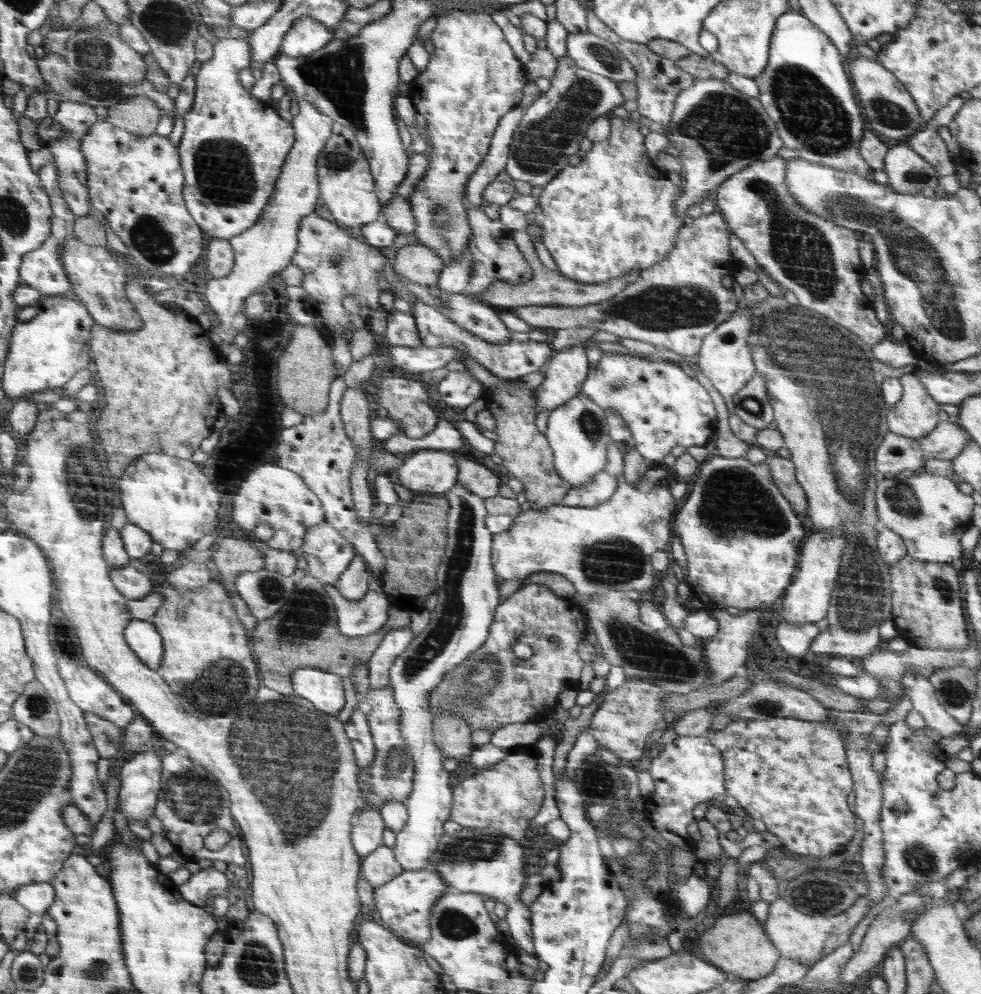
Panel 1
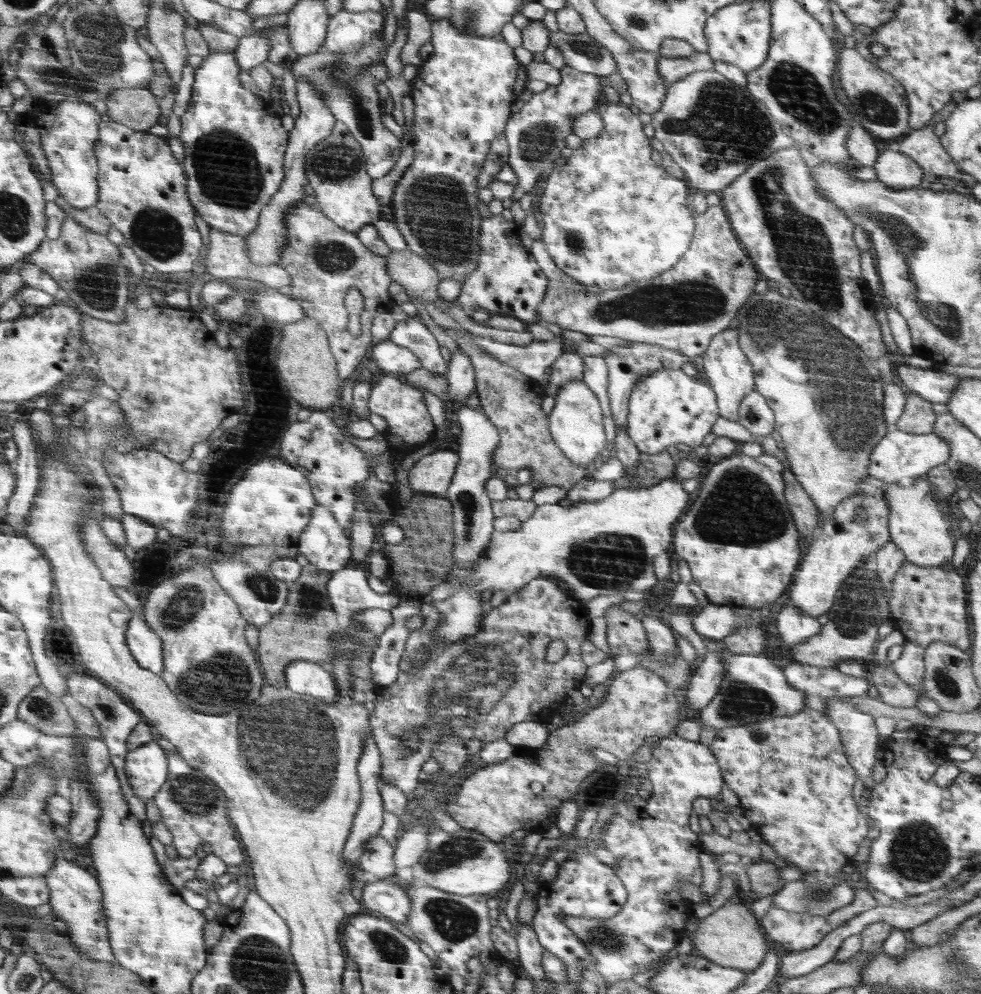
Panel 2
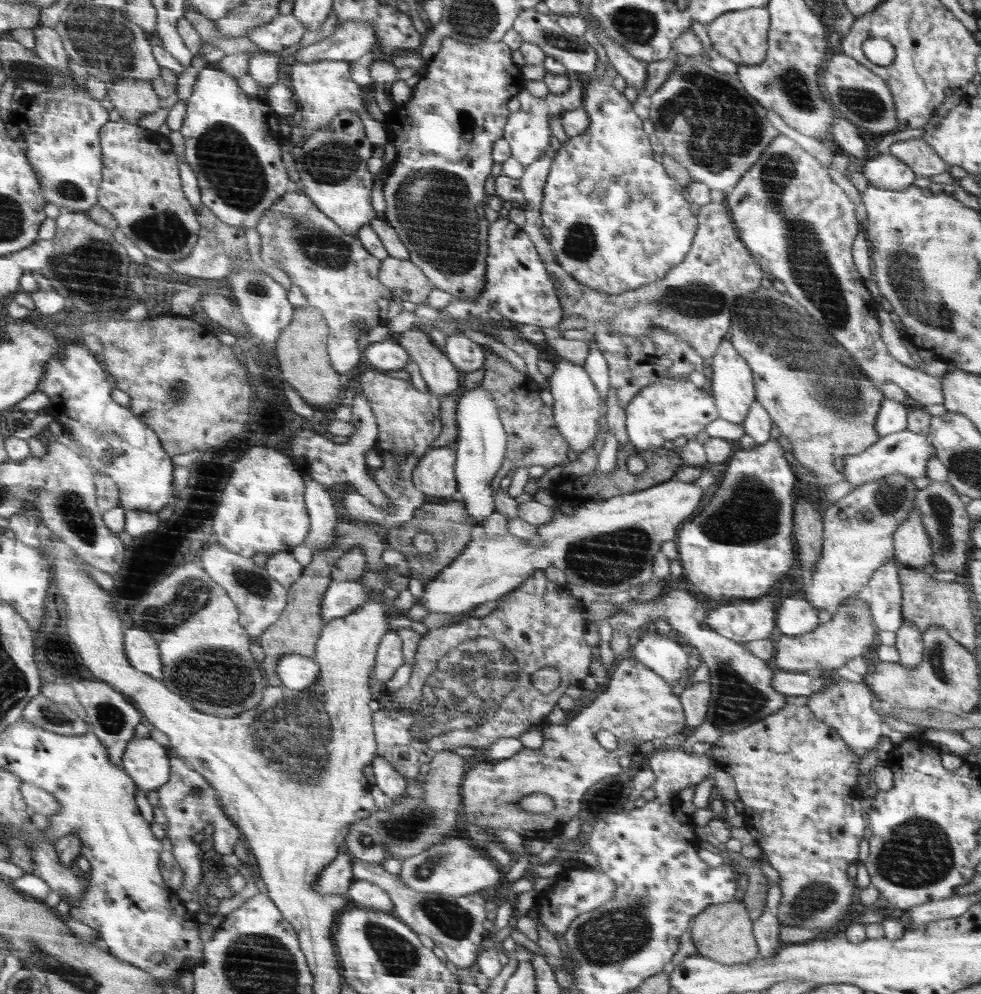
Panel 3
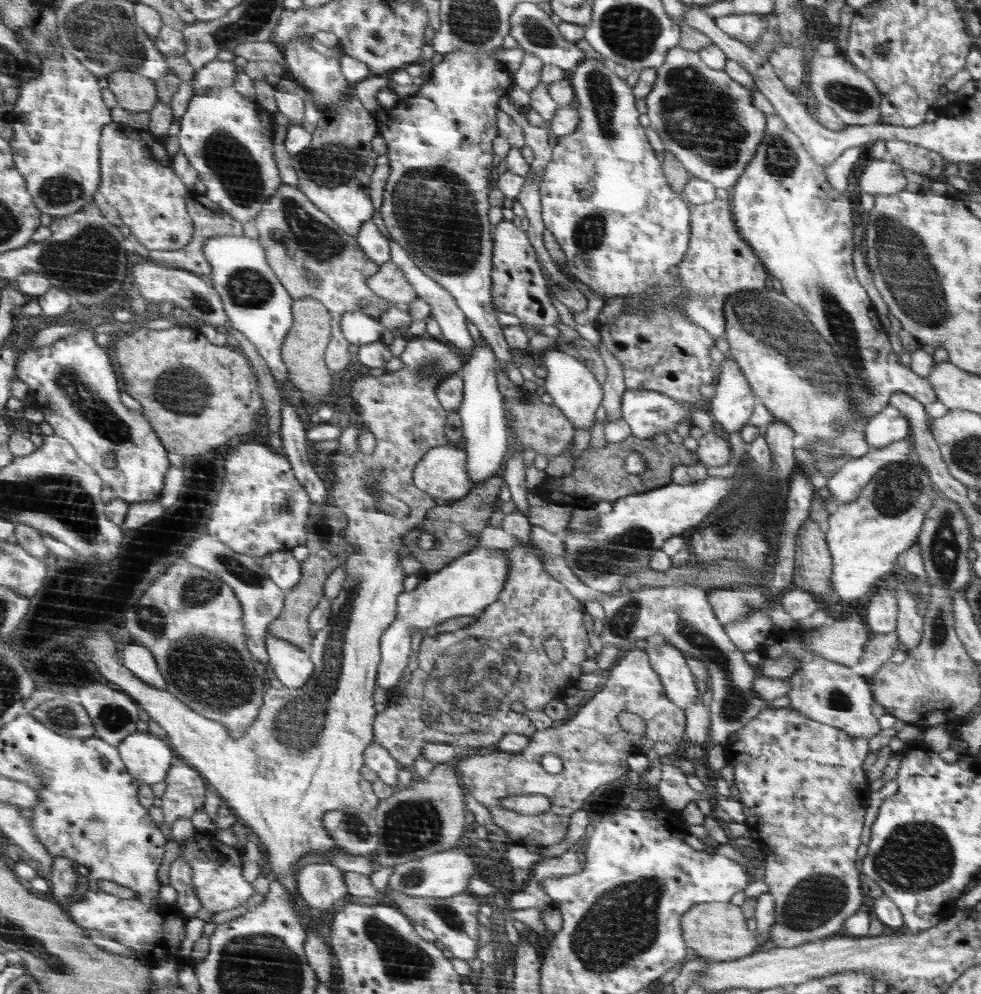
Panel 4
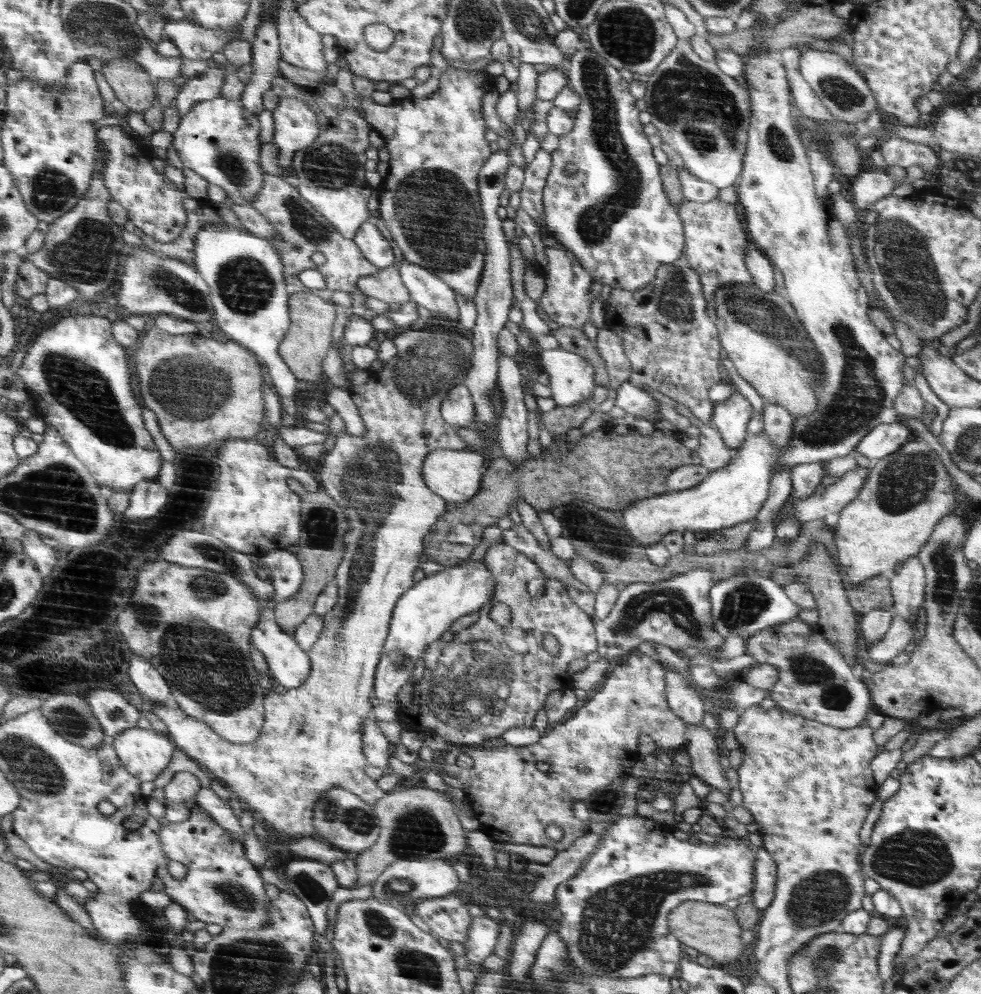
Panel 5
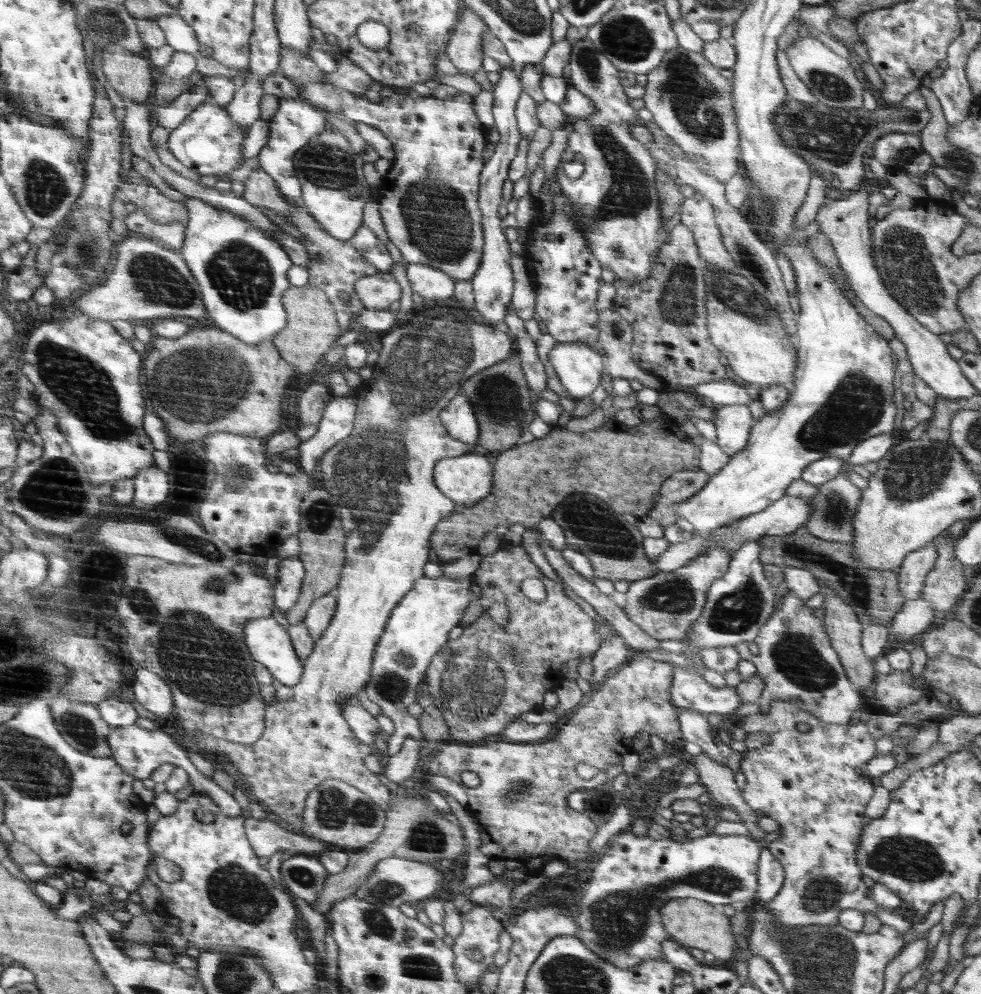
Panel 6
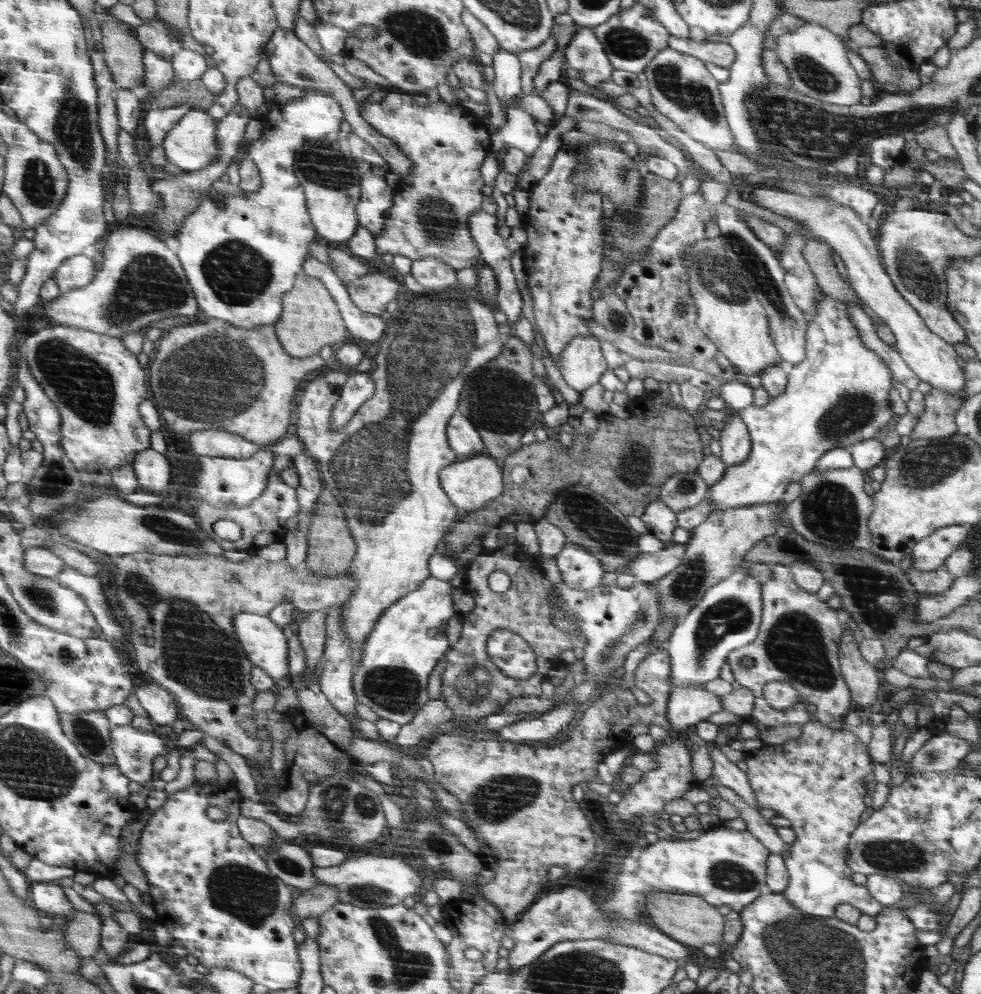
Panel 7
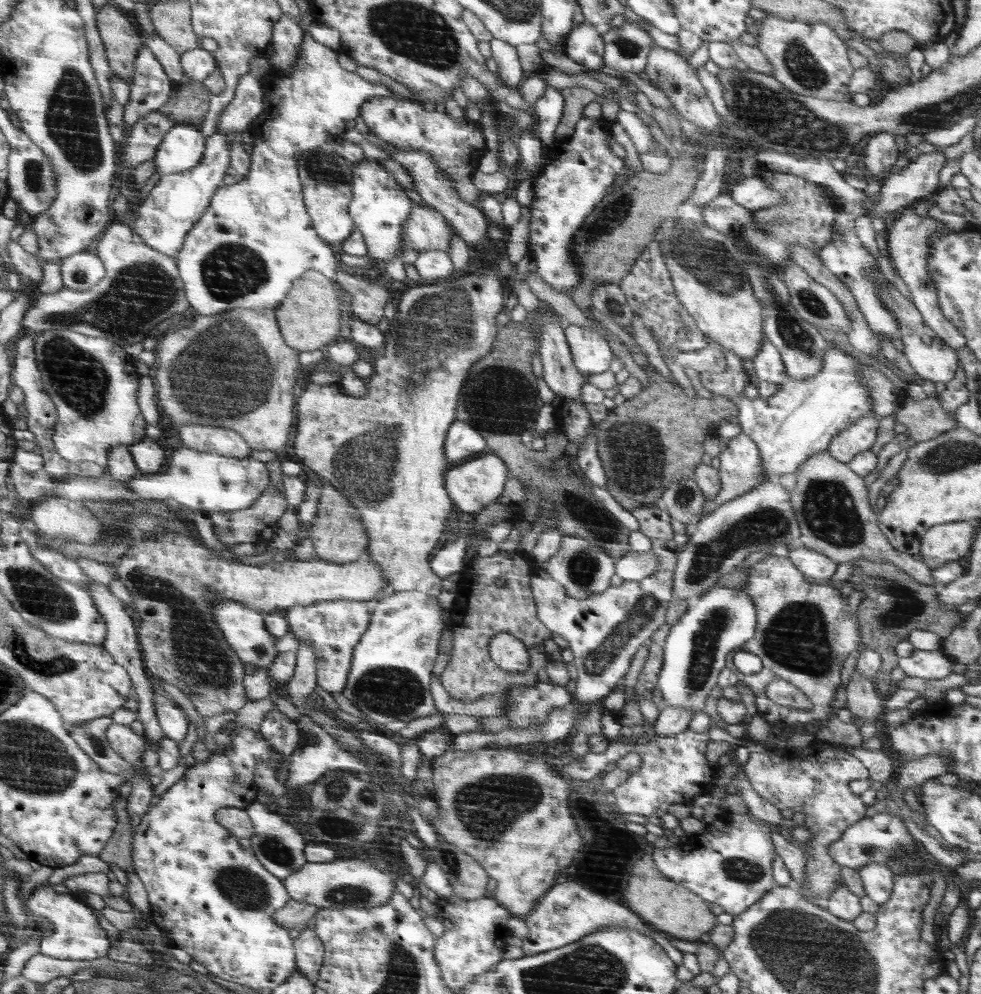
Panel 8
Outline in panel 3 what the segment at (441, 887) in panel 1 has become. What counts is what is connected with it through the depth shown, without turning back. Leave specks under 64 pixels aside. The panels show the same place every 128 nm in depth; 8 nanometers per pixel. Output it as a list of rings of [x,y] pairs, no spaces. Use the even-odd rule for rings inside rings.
[[[355,879],[347,893],[357,908],[389,913],[394,912],[394,903],[390,901],[388,893],[372,882]]]

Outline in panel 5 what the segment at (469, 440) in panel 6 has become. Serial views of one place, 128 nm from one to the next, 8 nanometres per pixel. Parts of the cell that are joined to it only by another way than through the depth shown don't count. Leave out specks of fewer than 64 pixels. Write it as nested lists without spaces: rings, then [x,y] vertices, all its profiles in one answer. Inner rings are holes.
[[[464,384],[455,386],[442,402],[441,414],[446,423],[457,428],[467,428],[474,423],[474,402]]]

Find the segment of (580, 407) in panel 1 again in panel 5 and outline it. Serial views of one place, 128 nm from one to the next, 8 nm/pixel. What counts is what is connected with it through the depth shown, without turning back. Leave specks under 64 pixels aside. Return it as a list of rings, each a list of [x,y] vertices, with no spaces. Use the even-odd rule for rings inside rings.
[[[562,347],[541,350],[539,364],[550,378],[549,387],[556,407],[580,406],[580,402],[594,396],[594,368],[582,356]]]

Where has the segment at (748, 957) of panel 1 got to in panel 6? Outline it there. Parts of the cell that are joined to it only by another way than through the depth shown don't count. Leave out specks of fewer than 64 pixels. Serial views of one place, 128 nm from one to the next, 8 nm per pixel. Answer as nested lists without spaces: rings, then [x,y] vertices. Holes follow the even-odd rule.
[[[694,898],[676,899],[661,906],[657,914],[664,921],[670,938],[684,948],[693,947],[709,952],[722,961],[727,961],[732,956],[736,940],[734,935],[730,934],[730,920],[728,916],[720,914],[714,905]]]

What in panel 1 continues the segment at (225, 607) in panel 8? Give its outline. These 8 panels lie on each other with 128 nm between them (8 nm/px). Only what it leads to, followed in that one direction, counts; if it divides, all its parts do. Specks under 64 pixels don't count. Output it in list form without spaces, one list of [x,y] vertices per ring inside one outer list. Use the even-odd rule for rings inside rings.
[[[302,667],[296,670],[293,676],[293,692],[299,697],[309,700],[316,708],[321,711],[338,714],[345,705],[344,687],[341,675],[331,671],[323,671],[316,667]]]

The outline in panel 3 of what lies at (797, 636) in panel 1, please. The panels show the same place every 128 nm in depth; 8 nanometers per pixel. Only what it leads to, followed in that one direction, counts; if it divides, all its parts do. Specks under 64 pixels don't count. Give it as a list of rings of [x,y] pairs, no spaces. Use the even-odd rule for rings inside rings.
[[[787,597],[775,613],[775,626],[782,635],[798,636],[817,628],[818,618],[806,599]]]

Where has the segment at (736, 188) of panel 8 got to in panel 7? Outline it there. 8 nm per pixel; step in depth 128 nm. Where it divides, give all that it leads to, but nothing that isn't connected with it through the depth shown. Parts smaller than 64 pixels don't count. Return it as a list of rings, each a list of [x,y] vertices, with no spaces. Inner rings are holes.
[[[763,184],[751,187],[745,199],[760,208],[802,222],[812,233],[828,243],[842,258],[845,272],[848,273],[855,293],[891,328],[899,355],[918,378],[942,392],[961,394],[965,389],[964,372],[958,368],[955,348],[952,348],[941,335],[936,336],[925,325],[916,308],[898,292],[893,279],[885,270],[876,238],[869,233],[869,225],[862,223],[854,209],[833,200],[809,199]]]

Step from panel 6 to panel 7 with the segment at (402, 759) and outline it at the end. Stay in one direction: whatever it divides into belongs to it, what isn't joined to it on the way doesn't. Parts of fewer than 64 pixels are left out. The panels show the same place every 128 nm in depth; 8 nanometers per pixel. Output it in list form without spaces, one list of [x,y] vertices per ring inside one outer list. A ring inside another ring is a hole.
[[[440,696],[422,706],[412,721],[402,725],[394,742],[401,749],[418,745],[429,732],[435,732],[439,724],[449,720],[453,720],[452,709]]]

